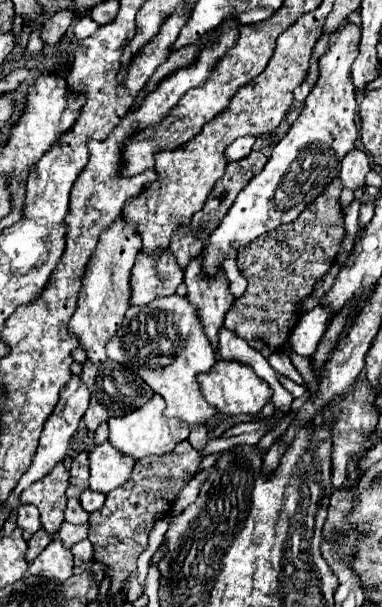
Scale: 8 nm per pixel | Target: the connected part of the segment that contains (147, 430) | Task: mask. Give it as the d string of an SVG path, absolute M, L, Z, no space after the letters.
M153 396L149 400L149 404L137 408L131 414L125 416L113 416L113 420L109 420L109 442L125 456L131 456L135 460L141 460L145 456L163 456L175 450L175 446L181 440L187 440L189 436L189 428L185 424L181 424L179 420L167 418L163 416L165 410L165 402L161 396Z

